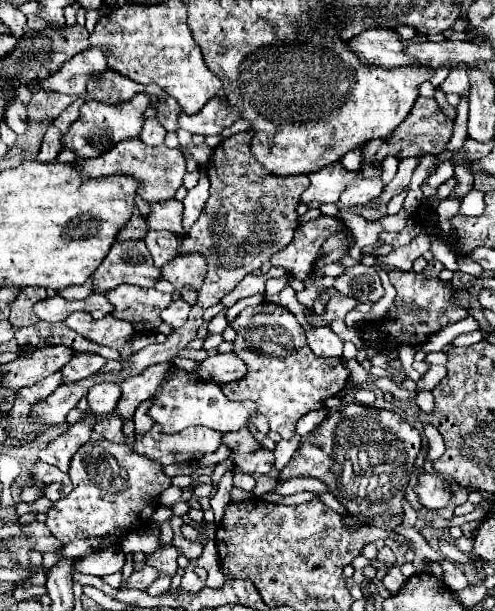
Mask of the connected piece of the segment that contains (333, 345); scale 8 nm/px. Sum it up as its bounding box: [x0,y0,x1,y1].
[306,327,344,357]

